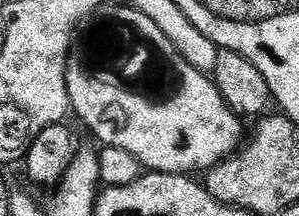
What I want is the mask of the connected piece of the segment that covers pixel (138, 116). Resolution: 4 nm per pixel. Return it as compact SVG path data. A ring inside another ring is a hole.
M158 48L156 53L162 65L158 73L151 73L151 76L166 78L170 72L169 87L182 85L178 95L173 94L172 100L157 104L126 93L126 90L116 90L118 84L114 84L113 75L106 74L106 84L94 80L80 72L80 66L84 64L74 58L66 65L66 85L73 115L78 115L90 127L91 134L103 140L101 143L105 147L128 150L128 154L133 154L142 163L143 169L205 174L239 151L243 143L243 117L237 116L228 102L224 102L213 79L207 73L196 70L179 52ZM106 86L114 86L114 90L102 90Z

